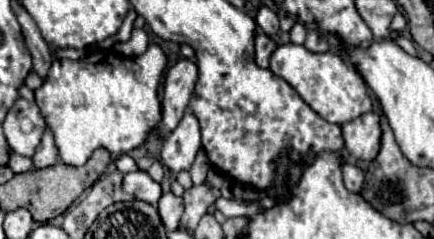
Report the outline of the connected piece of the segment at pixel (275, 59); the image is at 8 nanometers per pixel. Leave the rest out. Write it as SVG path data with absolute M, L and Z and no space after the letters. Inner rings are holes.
M280 45L270 57L270 71L282 77L322 119L330 123L342 125L366 111L372 111L372 99L364 79L334 51L312 53L304 45Z

